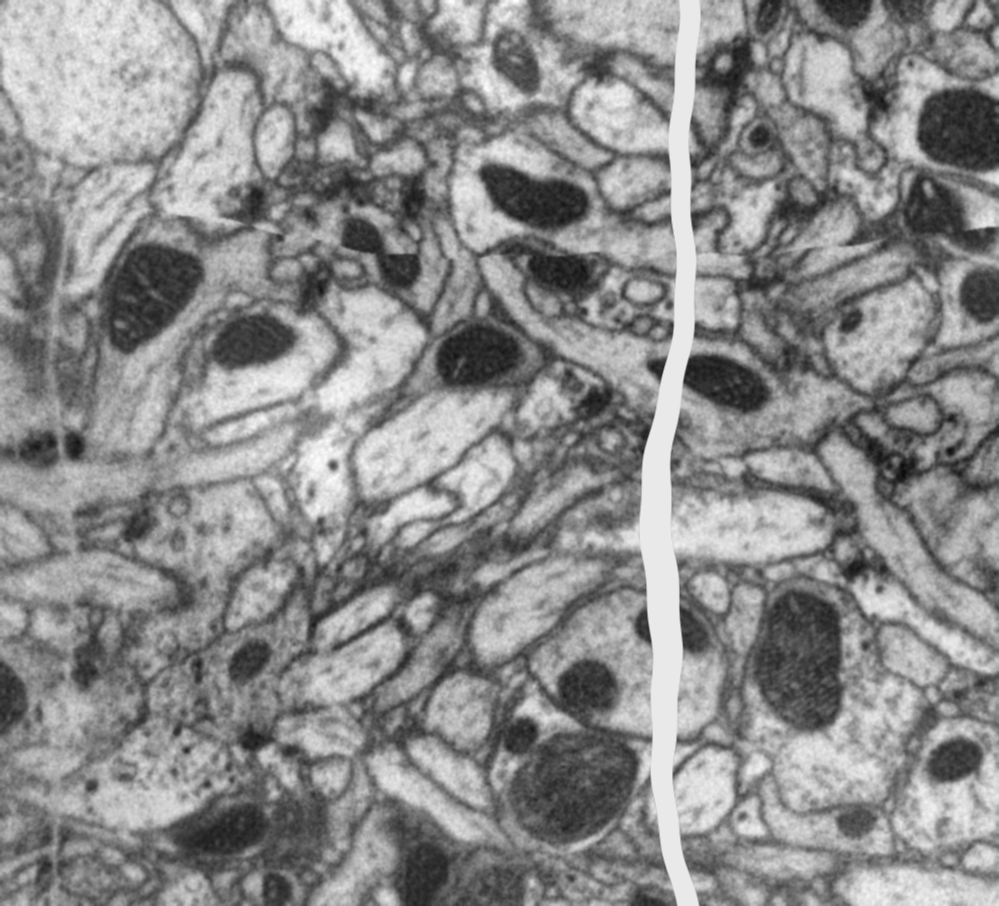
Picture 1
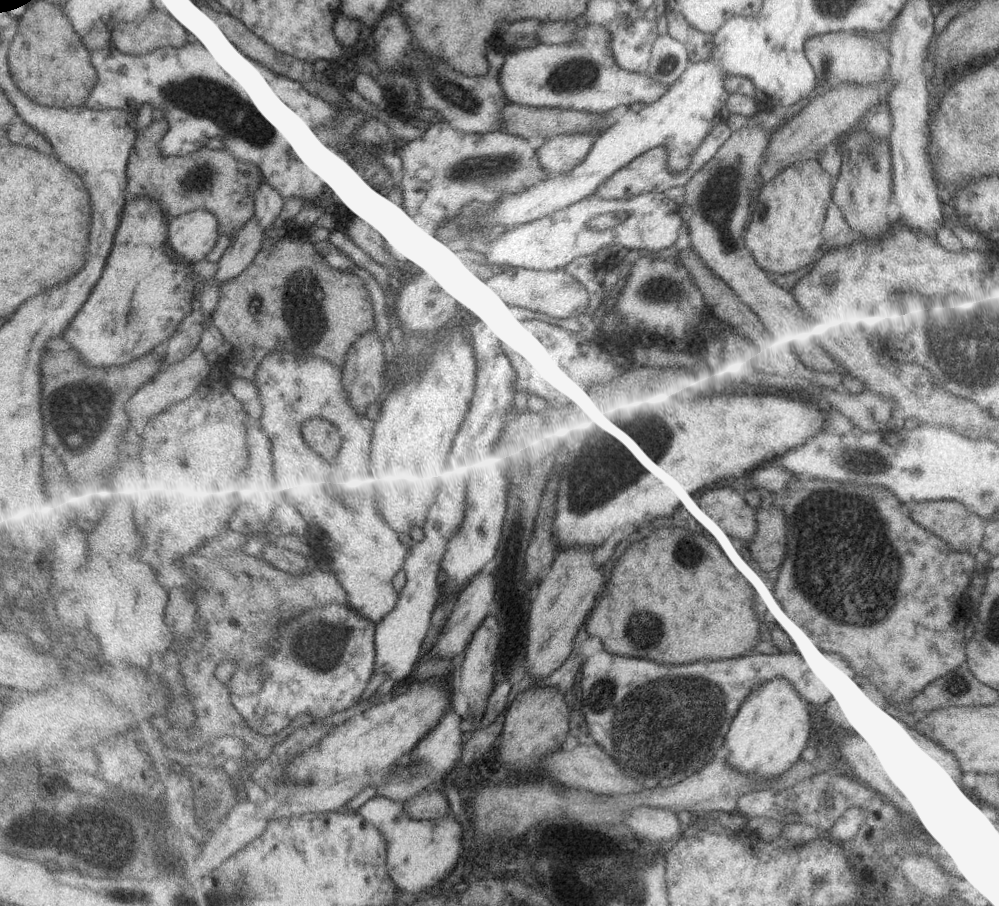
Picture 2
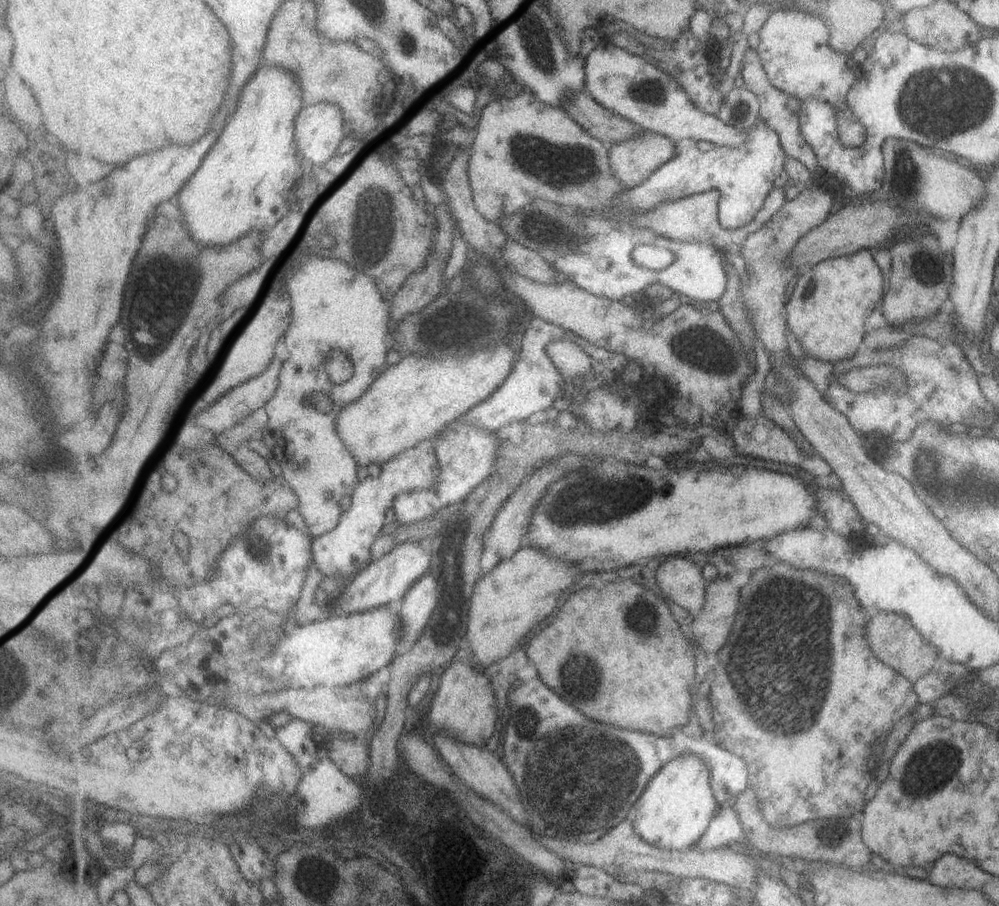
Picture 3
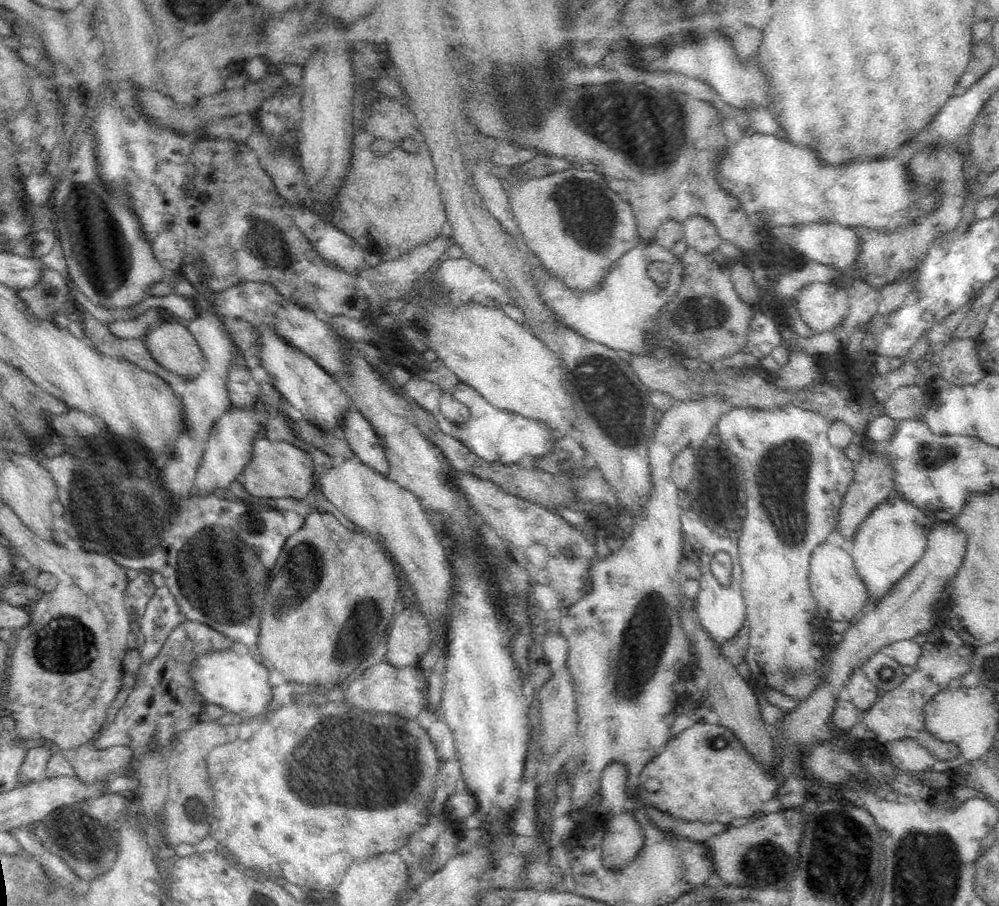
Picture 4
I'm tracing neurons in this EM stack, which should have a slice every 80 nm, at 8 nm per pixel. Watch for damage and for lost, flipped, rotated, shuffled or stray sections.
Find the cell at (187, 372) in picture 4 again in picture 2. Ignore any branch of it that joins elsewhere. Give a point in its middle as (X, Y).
(428, 805)

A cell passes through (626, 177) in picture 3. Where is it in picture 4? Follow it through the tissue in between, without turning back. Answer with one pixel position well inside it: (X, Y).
(839, 593)

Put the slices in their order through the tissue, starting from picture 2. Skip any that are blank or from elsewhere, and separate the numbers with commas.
2, 3, 1, 4

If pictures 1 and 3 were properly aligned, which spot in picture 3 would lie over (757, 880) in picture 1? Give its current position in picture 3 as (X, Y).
(739, 888)

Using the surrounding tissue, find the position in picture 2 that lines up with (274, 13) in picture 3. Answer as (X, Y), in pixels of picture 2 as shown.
(128, 142)

